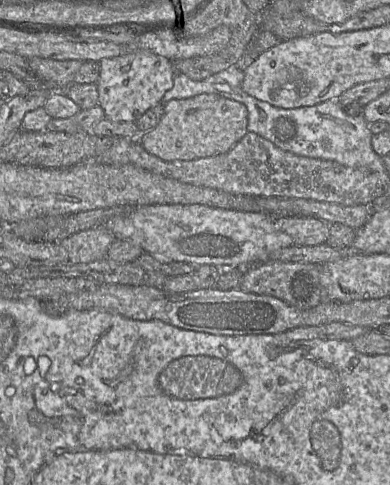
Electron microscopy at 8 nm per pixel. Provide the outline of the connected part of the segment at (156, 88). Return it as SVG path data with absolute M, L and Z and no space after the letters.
M151 51L103 58L99 63L98 106L104 110L105 119L110 121L135 123L145 112L161 103L164 94L173 87L174 63Z

